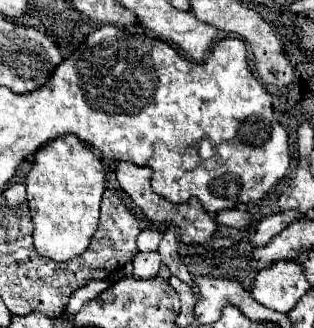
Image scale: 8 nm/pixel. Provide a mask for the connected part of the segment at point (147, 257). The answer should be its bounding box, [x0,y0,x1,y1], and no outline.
[132,252,160,280]

